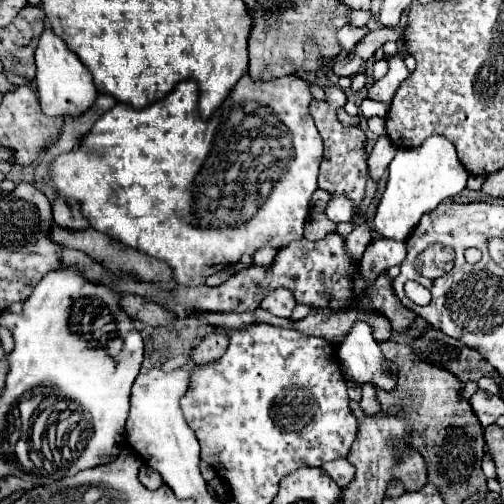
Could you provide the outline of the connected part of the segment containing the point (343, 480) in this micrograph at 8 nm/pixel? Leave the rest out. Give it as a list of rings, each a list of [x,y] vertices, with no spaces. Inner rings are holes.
[[[337,459],[337,461],[331,461],[327,465],[321,465],[321,471],[327,473],[341,489],[347,487],[347,483],[351,481],[351,477],[355,475],[355,469],[351,467],[349,461],[345,459]]]

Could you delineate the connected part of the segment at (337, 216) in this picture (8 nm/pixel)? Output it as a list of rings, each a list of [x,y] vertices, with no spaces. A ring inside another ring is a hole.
[[[331,193],[331,199],[327,203],[325,215],[333,221],[333,223],[343,223],[343,221],[351,221],[353,219],[353,205],[351,199],[343,193]]]

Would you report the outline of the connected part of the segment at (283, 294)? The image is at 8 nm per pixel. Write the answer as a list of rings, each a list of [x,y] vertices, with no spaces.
[[[273,289],[261,301],[261,307],[277,317],[291,317],[291,311],[295,307],[295,297],[291,297],[289,289]]]

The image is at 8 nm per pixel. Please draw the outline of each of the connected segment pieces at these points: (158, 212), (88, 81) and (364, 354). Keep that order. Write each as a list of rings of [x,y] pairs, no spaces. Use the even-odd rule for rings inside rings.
[[[245,75],[229,93],[229,97],[225,99],[225,103],[217,109],[217,113],[211,117],[211,121],[203,121],[197,109],[197,97],[199,97],[199,89],[193,81],[181,81],[165,99],[145,107],[145,109],[133,109],[129,105],[117,103],[113,109],[109,109],[107,113],[103,113],[91,127],[91,131],[81,137],[79,145],[75,149],[71,149],[71,153],[63,153],[59,157],[55,157],[49,165],[49,183],[51,187],[57,191],[57,195],[65,197],[65,199],[75,199],[79,203],[79,209],[83,213],[83,217],[91,223],[93,229],[101,231],[101,233],[111,233],[109,237],[133,247],[145,255],[151,255],[159,261],[165,261],[171,271],[173,271],[173,279],[179,285],[203,285],[205,279],[221,269],[227,269],[229,265],[235,265],[241,255],[253,255],[257,249],[265,247],[265,245],[273,245],[277,251],[285,245],[289,245],[291,241],[303,239],[303,229],[305,229],[305,221],[311,215],[311,195],[319,189],[317,185],[317,177],[319,177],[319,165],[323,159],[323,141],[321,135],[313,123],[313,117],[309,113],[309,103],[313,99],[311,95],[311,83],[297,77],[297,75],[285,75],[273,81],[251,81],[249,75]]]
[[[45,27],[37,41],[35,65],[37,65],[37,75],[35,75],[37,95],[45,115],[67,115],[67,113],[79,115],[93,105],[97,91],[93,87],[91,73],[85,69],[79,57],[71,49],[67,49],[65,41],[51,27]]]
[[[355,321],[349,333],[337,343],[337,359],[347,377],[357,383],[373,383],[379,389],[395,389],[395,375],[385,373],[389,363],[383,359],[371,327],[365,321]]]

